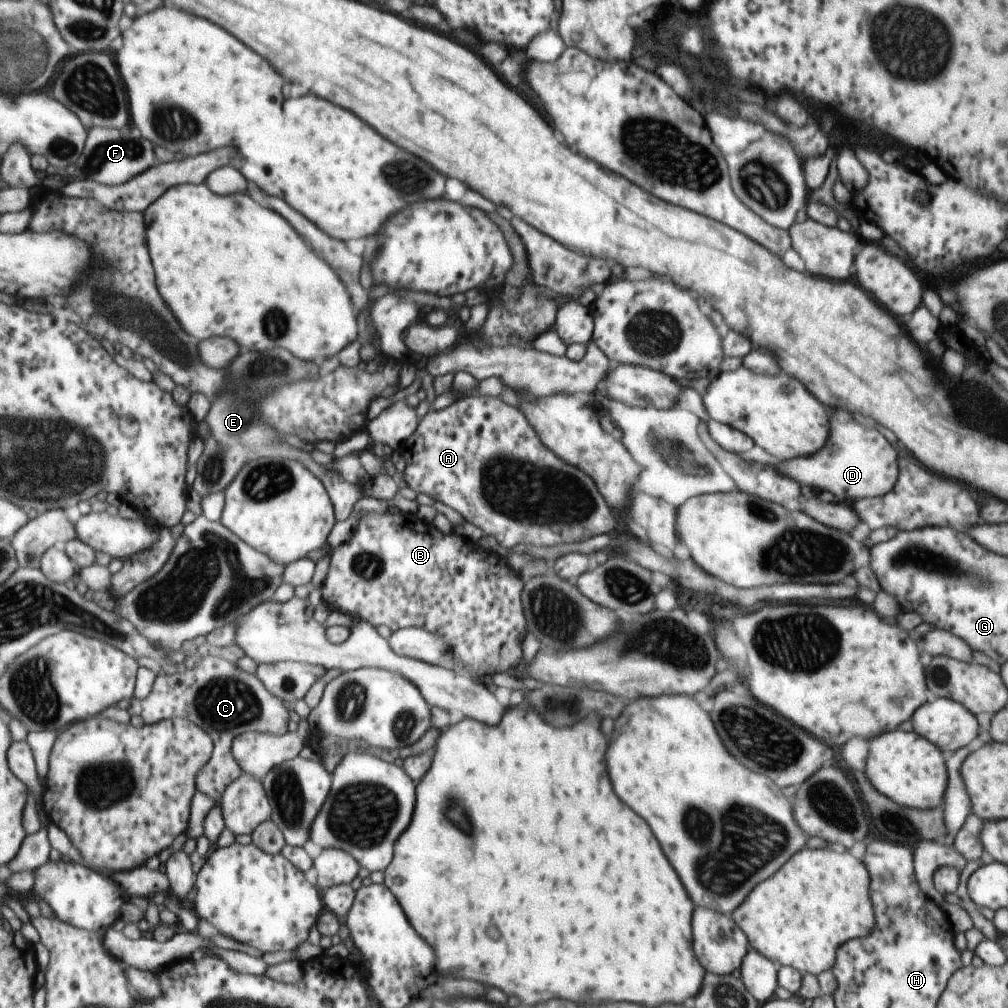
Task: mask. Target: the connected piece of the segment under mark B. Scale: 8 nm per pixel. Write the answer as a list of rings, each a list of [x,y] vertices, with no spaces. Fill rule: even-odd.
[[[384,511],[361,515],[355,535],[333,549],[322,593],[331,610],[361,619],[371,626],[387,626],[391,633],[415,626],[439,634],[445,640],[455,670],[481,682],[485,676],[504,672],[519,664],[519,644],[523,632],[528,629],[525,628],[527,617],[523,616],[524,610],[521,610],[519,602],[519,594],[523,594],[523,581],[514,569],[507,568],[507,564],[493,554],[485,554],[483,574],[483,550],[475,543],[463,540],[461,554],[459,536],[439,534],[433,526],[427,526],[413,514]]]

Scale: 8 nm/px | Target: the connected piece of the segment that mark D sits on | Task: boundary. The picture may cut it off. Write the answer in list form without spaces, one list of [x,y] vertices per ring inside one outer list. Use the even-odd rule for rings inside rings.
[[[837,414],[829,415],[829,423],[829,440],[821,450],[809,456],[778,462],[774,465],[775,470],[816,493],[829,491],[835,500],[865,499],[889,492],[897,478],[897,455],[887,441],[873,428],[863,428],[855,420],[849,420],[847,426],[847,422],[841,422]]]

